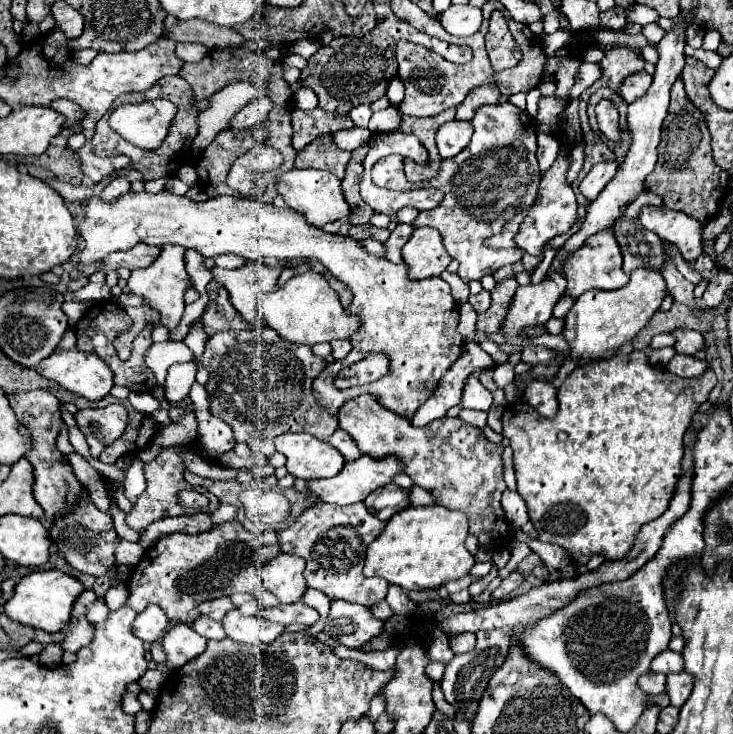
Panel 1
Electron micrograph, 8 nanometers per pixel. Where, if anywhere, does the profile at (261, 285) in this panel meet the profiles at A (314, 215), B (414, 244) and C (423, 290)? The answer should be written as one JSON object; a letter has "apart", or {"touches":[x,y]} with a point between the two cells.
{"A":"apart","B":"apart","C":{"touches":[255,260]}}

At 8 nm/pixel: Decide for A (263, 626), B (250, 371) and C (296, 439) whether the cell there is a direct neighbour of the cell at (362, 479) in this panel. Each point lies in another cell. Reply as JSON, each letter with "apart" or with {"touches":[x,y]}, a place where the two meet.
{"A":"apart","B":"apart","C":{"touches":[330,476]}}

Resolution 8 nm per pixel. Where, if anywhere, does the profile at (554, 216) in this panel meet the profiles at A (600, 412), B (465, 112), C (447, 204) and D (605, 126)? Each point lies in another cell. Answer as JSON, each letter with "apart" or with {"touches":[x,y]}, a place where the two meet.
{"A":"apart","B":"apart","C":{"touches":[538,185]},"D":"apart"}

